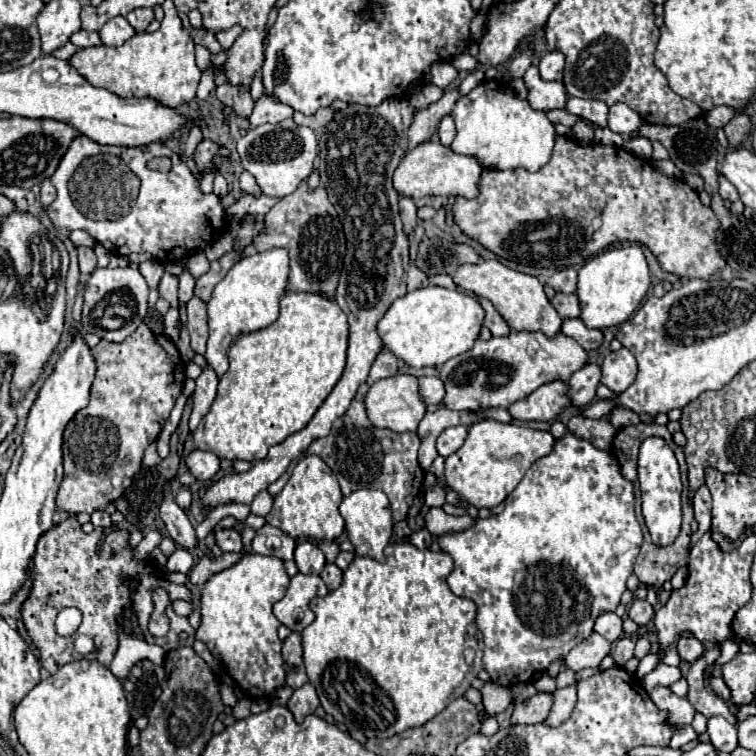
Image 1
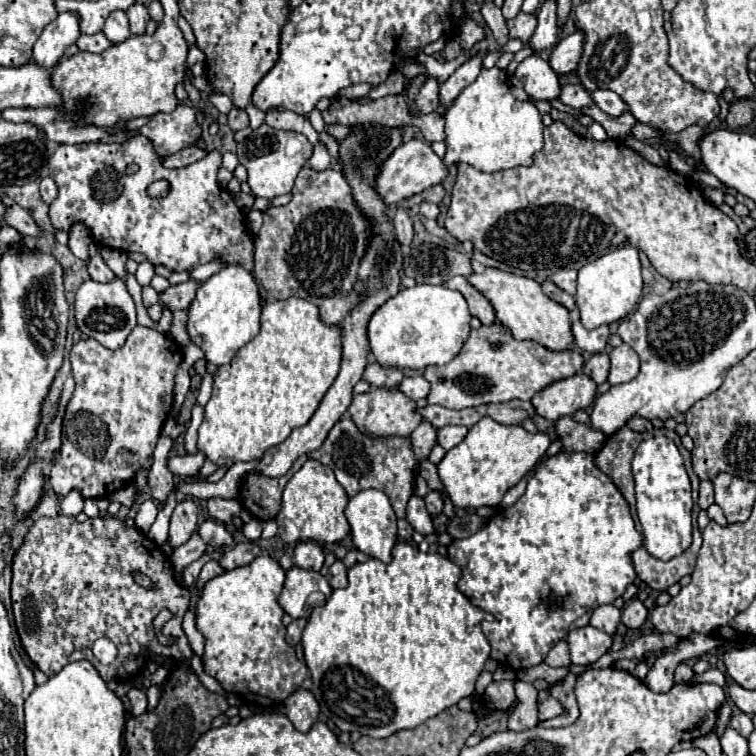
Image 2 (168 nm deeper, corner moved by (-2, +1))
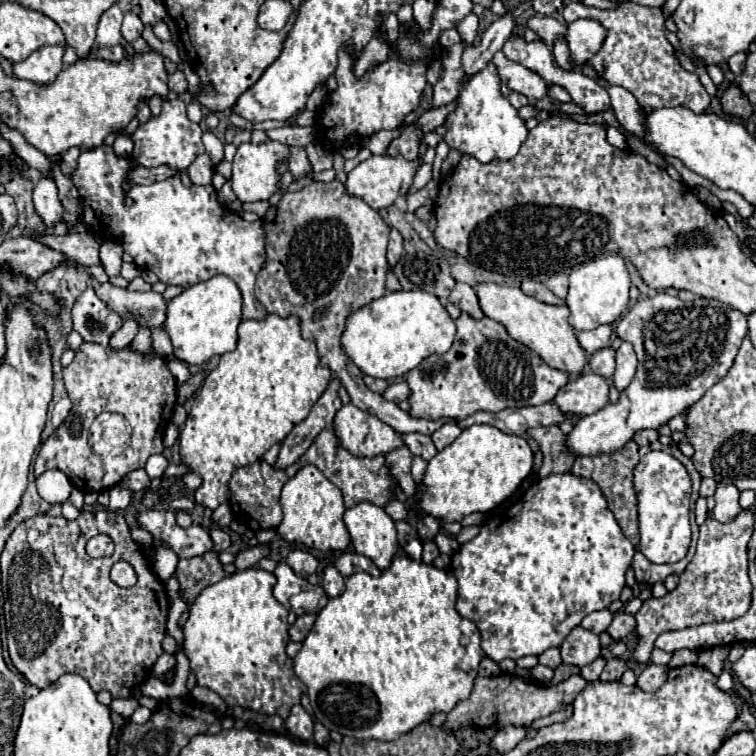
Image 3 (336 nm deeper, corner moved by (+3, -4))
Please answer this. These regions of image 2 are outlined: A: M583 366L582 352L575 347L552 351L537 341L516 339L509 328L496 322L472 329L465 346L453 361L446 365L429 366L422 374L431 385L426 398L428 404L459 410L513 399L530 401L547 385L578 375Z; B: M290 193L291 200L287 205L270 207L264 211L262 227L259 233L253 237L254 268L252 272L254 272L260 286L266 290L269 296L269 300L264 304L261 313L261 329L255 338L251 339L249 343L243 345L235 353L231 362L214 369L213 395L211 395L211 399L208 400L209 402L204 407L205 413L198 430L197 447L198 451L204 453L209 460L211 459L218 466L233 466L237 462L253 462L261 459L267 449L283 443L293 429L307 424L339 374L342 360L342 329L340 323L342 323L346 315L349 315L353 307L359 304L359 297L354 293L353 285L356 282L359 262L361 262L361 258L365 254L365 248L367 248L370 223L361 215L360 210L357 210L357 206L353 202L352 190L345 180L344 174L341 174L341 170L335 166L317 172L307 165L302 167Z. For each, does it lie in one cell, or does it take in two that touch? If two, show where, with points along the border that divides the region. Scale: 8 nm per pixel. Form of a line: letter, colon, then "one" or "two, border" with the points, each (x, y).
A: one
B: two, border (269, 298), (304, 298), (314, 304), (323, 321), (339, 326)

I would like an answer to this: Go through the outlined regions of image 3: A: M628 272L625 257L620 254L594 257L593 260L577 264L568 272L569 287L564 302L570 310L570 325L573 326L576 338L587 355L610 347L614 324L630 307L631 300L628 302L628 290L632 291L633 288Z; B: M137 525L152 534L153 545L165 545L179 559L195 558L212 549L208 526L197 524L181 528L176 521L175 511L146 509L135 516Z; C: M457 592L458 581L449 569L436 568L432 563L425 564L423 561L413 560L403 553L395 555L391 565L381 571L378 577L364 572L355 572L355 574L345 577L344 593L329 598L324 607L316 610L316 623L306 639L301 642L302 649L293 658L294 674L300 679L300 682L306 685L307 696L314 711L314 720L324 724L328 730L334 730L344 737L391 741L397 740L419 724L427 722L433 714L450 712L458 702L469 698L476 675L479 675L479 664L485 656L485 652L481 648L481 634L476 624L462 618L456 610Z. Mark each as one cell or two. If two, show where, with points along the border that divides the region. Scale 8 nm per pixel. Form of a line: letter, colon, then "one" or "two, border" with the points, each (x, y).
A: two, border (613, 325), (603, 323), (592, 329), (575, 331)
B: one
C: one

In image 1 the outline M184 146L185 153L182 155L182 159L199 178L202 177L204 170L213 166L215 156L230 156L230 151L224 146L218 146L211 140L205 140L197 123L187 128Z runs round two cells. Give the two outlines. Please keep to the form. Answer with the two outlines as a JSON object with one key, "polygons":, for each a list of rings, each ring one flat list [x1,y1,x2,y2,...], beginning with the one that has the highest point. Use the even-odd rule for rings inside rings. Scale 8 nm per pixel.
{"polygons":[[[197,123,187,128,187,135,185,137,185,148,184,154,182,155,182,159,187,163,187,166,190,167,192,171,194,171,195,175,198,175,199,178,202,177,203,170,197,169,195,167,195,162,193,161,193,153,197,144,203,140,203,135]],[[201,140,193,153,195,167,203,171,210,169,213,166,212,162,215,156,228,157,230,156,230,151,222,145,218,146,217,143,211,140]]]}

